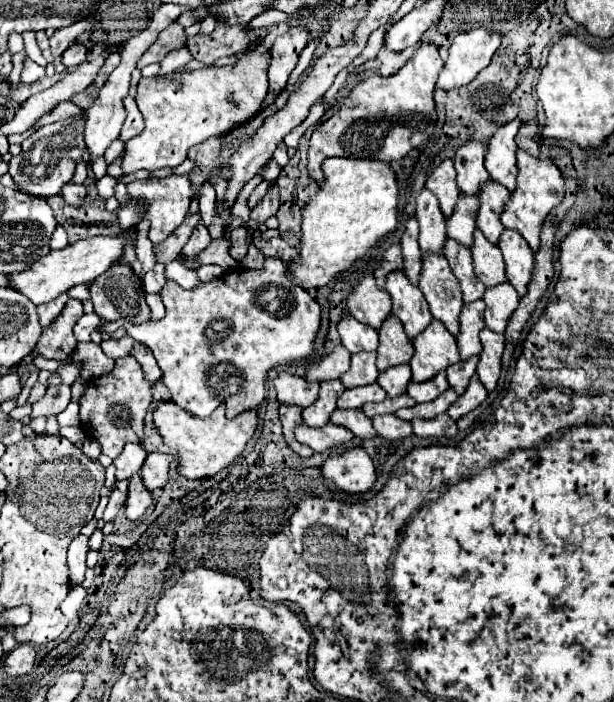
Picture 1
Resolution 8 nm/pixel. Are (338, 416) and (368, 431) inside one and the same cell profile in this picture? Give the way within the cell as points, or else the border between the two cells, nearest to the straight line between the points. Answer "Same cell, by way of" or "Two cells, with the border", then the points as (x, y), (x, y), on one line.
Same cell, by way of (352, 420)

